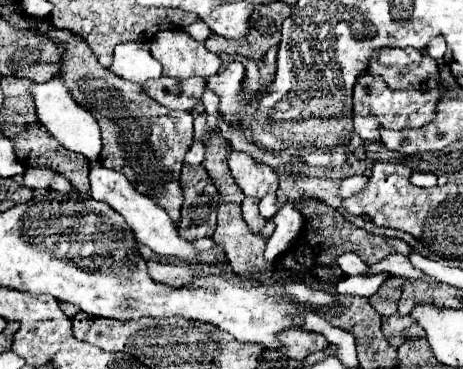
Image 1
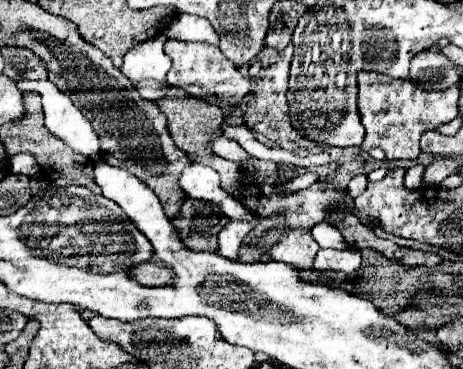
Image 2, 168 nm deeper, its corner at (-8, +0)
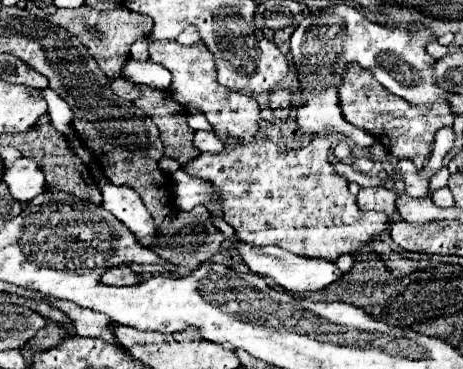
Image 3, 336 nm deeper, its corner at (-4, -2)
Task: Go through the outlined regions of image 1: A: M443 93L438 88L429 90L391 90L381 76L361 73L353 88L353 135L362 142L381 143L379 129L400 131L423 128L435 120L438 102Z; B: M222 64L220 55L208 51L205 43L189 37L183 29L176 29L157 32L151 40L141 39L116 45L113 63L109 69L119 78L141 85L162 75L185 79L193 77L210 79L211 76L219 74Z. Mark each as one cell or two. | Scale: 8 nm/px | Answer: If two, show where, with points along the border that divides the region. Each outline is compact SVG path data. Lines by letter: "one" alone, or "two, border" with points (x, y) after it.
A: one
B: two, border (149, 40), (149, 51), (161, 65), (161, 72), (163, 74)

